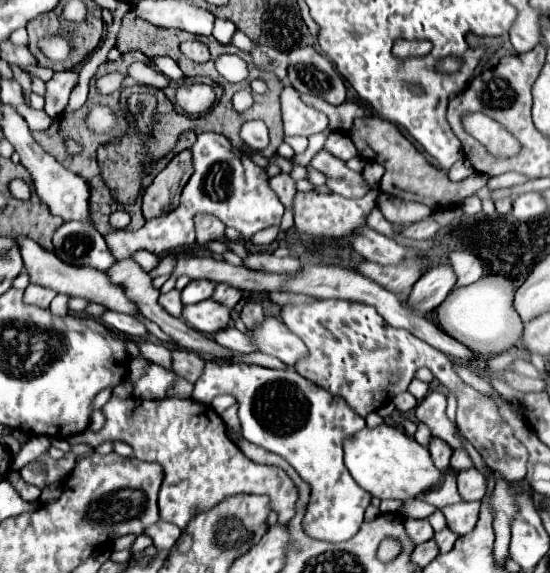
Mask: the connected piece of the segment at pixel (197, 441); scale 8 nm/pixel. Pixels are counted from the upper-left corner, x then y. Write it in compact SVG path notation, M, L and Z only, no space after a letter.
M110 398L110 402L104 404L102 408L104 416L106 416L106 424L102 428L102 440L98 440L98 444L102 444L104 440L120 440L120 442L126 442L132 450L134 450L134 458L136 460L142 460L142 462L156 462L162 466L164 470L164 480L162 480L162 488L160 488L160 498L158 498L158 506L160 506L160 518L166 520L166 522L172 522L180 528L186 528L186 524L190 522L190 518L194 518L194 514L200 514L202 510L208 510L210 506L216 506L222 498L228 498L228 496L234 496L234 494L240 494L240 492L248 492L248 494L268 494L270 496L270 506L272 510L278 512L278 522L280 524L286 524L290 518L294 518L296 514L296 502L298 502L298 488L294 486L294 482L288 478L288 474L282 470L282 468L276 468L276 466L262 466L262 464L256 464L252 462L250 458L246 458L242 454L242 450L228 438L228 432L226 432L226 424L222 422L222 418L214 412L212 406L208 404L202 404L202 402L194 402L192 398L164 398L164 400L140 400L140 398Z

